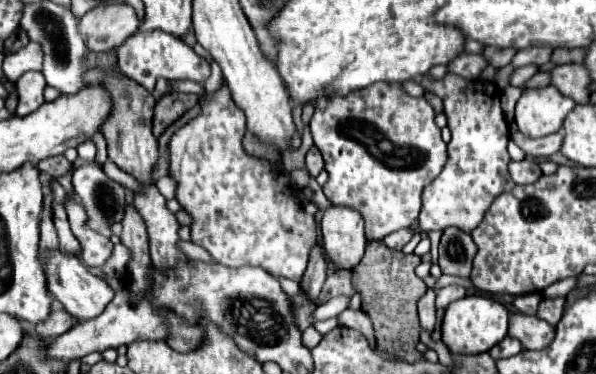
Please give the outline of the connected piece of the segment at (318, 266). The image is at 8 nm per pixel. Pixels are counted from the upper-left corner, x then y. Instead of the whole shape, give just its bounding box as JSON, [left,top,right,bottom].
[300,246,328,296]

